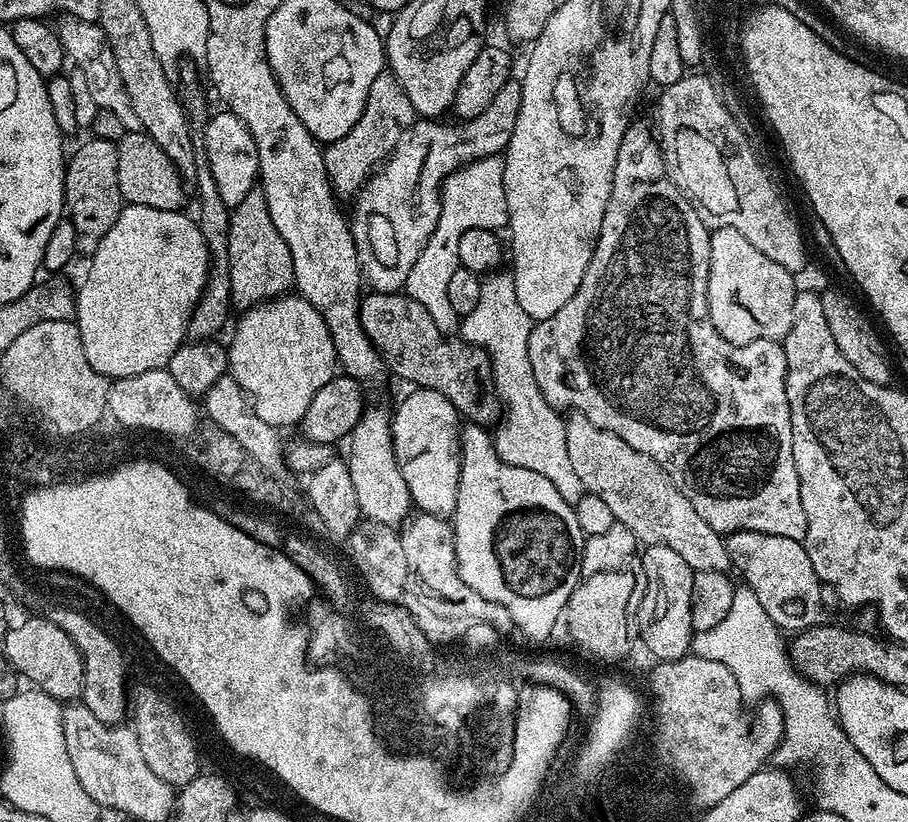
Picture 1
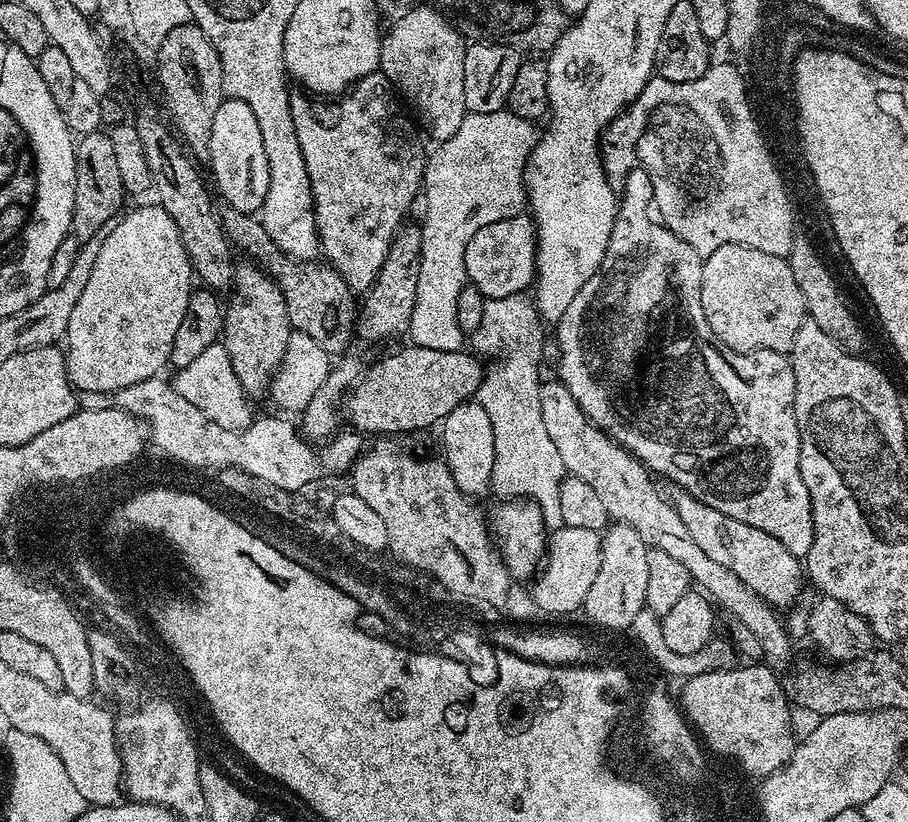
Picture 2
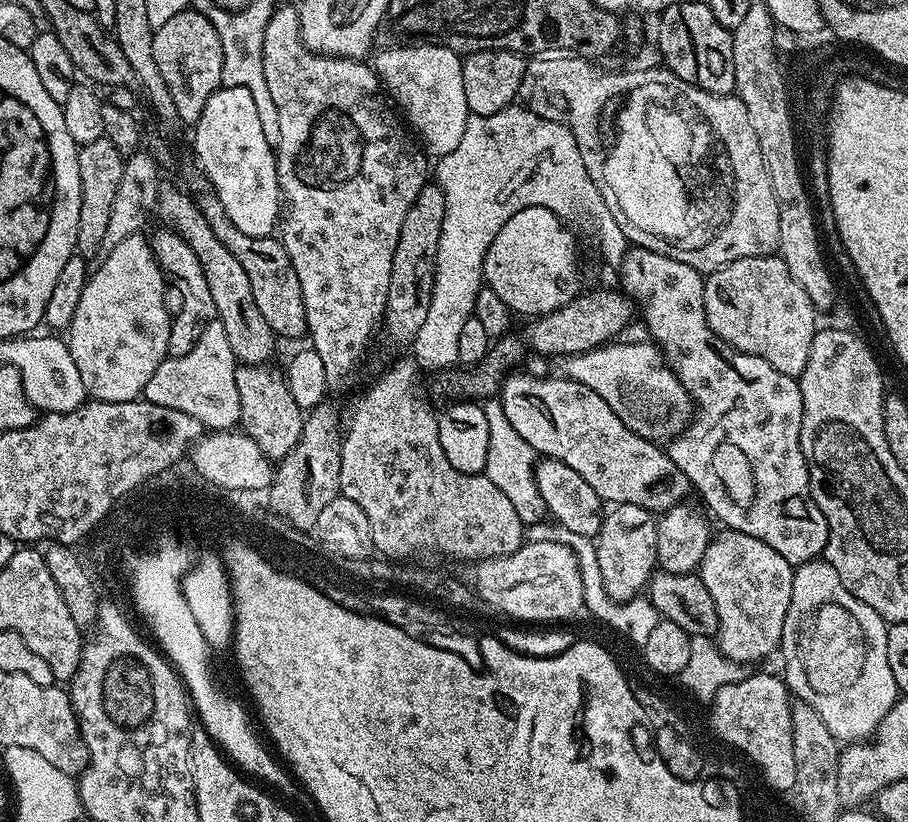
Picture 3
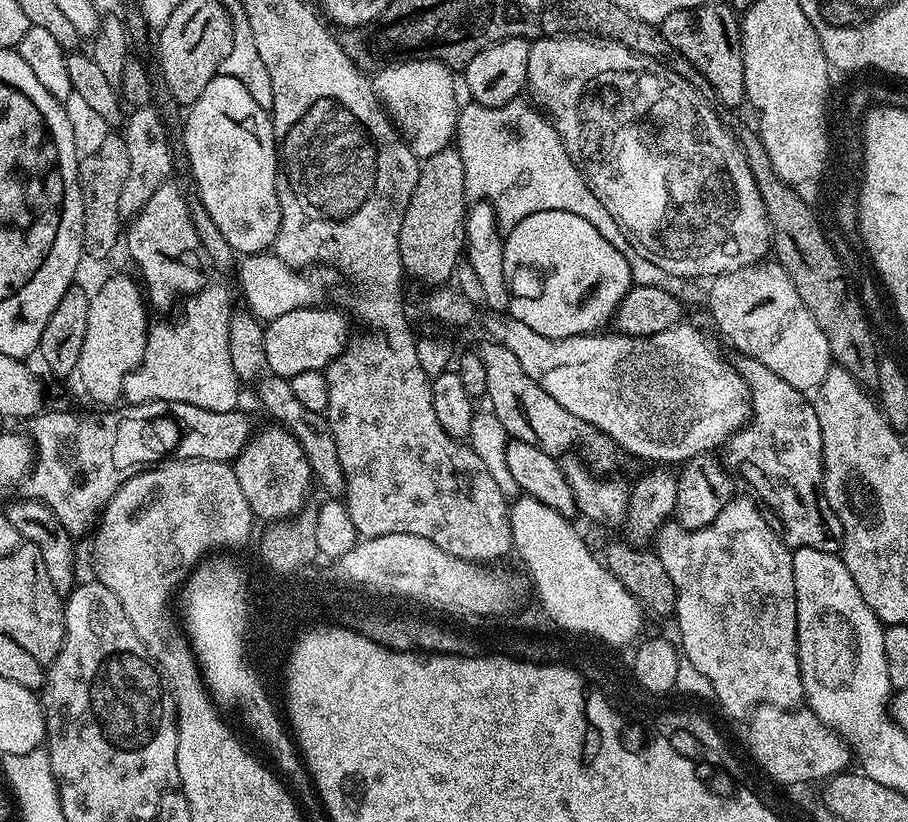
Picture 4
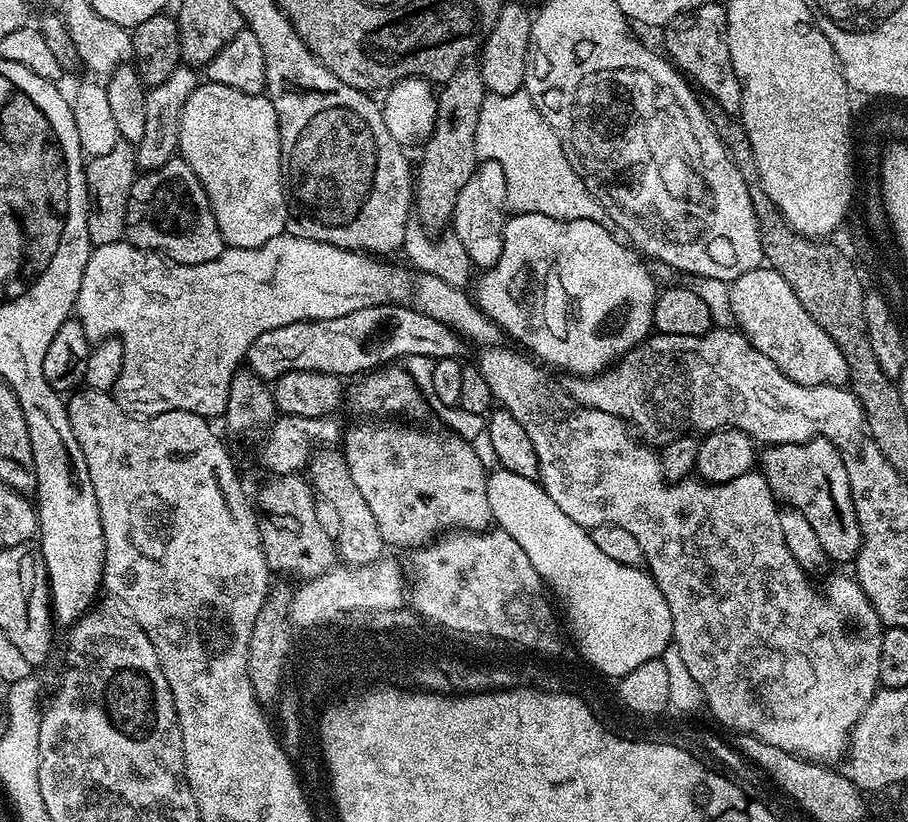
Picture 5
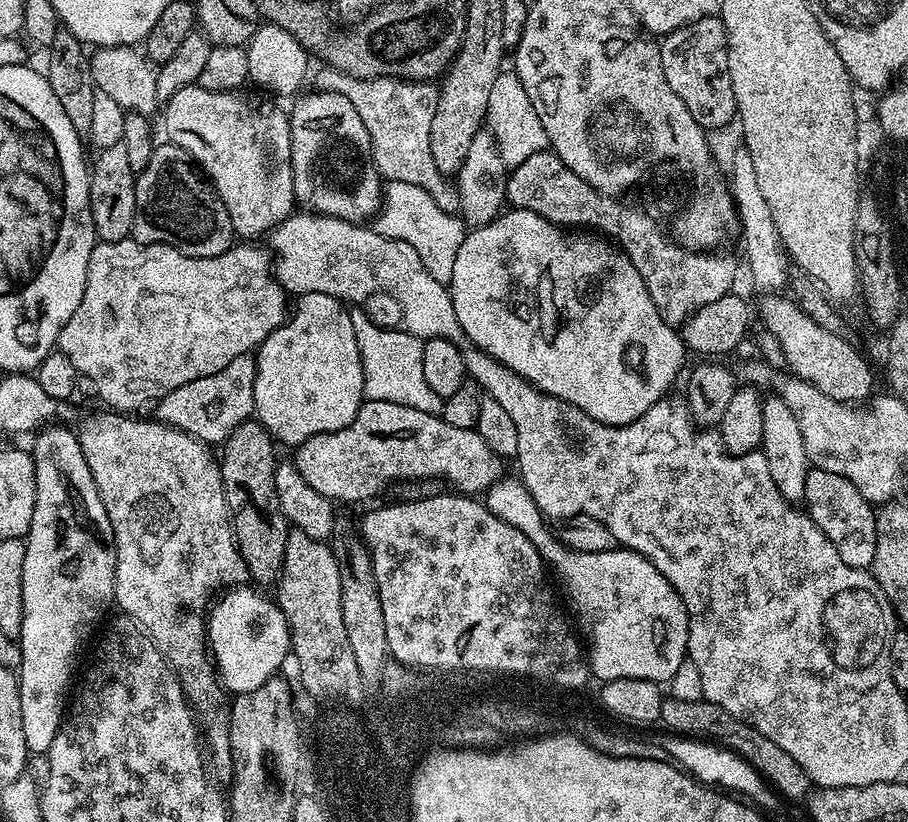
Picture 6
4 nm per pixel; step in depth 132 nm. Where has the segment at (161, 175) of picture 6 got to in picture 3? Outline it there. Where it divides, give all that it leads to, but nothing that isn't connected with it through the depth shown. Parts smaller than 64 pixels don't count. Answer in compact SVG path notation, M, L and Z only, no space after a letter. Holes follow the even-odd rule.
M164 226L161 229L161 232L151 233L150 243L152 252L160 263L160 269L166 274L167 283L176 287L176 292L184 303L180 317L172 320L172 333L168 339L168 356L181 356L194 350L206 330L208 321L216 319L216 307L210 294L210 286L206 283L206 274L202 274L202 266L194 250L190 250L190 246L186 246L186 242L182 242L179 234L171 228Z

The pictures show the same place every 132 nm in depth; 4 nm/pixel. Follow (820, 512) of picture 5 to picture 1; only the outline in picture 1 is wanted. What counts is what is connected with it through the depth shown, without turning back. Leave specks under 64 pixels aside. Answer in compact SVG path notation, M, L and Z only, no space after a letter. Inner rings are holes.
M629 123L626 134L622 138L622 146L618 146L618 162L614 162L614 186L610 190L610 202L606 206L606 218L602 218L602 230L600 231L600 236L596 239L596 248L592 251L592 257L586 266L586 274L582 274L582 282L578 286L578 290L574 290L574 298L570 298L570 302L566 302L566 306L562 306L562 310L558 310L558 314L554 314L549 320L535 321L530 330L528 353L530 354L530 370L534 370L534 382L538 382L538 390L542 390L542 398L546 398L546 402L550 402L552 408L581 412L594 426L610 431L611 434L618 435L627 445L649 455L650 458L654 458L655 462L658 462L658 465L662 466L662 469L666 470L666 474L674 480L674 485L678 486L678 490L686 496L687 501L694 506L694 509L702 516L703 521L708 522L716 532L721 534L761 532L767 536L781 536L782 538L794 538L795 540L803 541L808 523L806 522L806 510L802 510L802 494L800 493L800 483L798 482L798 470L794 466L794 442L792 441L792 427L790 426L790 402L786 402L786 354L784 353L783 343L779 340L759 340L758 342L750 342L749 344L731 344L730 342L726 342L726 338L722 338L722 334L718 334L718 330L714 330L714 322L710 322L710 314L708 313L710 228L704 225L706 223L705 217L701 215L696 205L681 192L680 187L668 175L668 167L664 165L664 154L660 150L660 142L654 135L653 129L651 127L648 129L644 124L636 123Z

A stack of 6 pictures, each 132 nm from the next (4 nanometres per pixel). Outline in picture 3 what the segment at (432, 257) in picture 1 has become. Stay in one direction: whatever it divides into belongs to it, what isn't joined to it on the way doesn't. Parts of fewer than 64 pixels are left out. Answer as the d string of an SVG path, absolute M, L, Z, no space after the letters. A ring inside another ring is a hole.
M509 106L489 116L469 115L466 122L466 134L450 154L439 157L434 164L434 182L446 198L446 218L442 218L442 238L438 238L438 254L434 266L434 290L430 294L430 311L426 314L422 326L418 329L416 340L410 346L415 359L428 368L449 369L458 361L458 337L462 326L476 310L476 299L480 289L485 287L484 259L494 234L518 214L530 206L542 206L561 218L580 216L585 212L592 228L596 231L596 240L600 243L600 252L604 260L612 266L618 266L629 250L628 239L624 231L614 222L614 214L606 210L598 186L586 174L584 159L580 153L580 144L574 138L572 130L564 124L542 118L523 106Z

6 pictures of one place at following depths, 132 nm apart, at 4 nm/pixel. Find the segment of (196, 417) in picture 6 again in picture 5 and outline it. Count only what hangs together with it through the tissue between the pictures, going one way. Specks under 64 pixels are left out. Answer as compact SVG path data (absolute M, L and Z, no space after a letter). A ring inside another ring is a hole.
M379 304L370 306L366 310L354 310L354 314L342 314L342 318L303 320L274 326L274 330L266 330L266 334L258 334L258 338L254 338L246 357L246 364L252 373L269 382L279 380L287 372L325 372L341 378L347 376L356 378L361 374L391 365L393 362L407 361L410 356L430 358L435 361L442 358L461 359L466 352L466 346L468 346L467 341L459 332L420 312L415 306Z

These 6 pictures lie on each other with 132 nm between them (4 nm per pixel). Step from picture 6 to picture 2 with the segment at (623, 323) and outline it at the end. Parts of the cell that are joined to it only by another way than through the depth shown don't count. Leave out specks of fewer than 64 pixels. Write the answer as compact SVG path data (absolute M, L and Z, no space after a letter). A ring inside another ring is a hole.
M531 215L502 218L502 222L482 226L466 246L466 274L468 283L489 300L527 293L536 279L536 226Z

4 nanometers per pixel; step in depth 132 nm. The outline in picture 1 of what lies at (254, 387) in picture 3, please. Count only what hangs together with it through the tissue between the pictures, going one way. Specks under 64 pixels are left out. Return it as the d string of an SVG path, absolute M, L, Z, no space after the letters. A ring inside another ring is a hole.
M257 186L238 202L238 206L230 211L230 238L228 239L228 273L232 287L232 304L247 310L256 304L263 304L266 300L275 300L283 296L294 284L294 258L290 258L290 246L278 234L273 219L270 218L270 209L266 206L263 188Z

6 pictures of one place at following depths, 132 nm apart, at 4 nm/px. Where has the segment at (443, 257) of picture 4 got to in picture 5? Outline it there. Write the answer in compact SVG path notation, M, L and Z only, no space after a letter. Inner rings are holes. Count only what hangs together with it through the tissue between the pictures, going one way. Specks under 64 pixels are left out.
M476 66L459 68L439 89L436 121L432 133L422 145L424 157L414 176L414 216L421 228L444 230L452 223L452 211L458 202L458 194L462 186L470 182L470 174L474 174L478 163L478 110L482 110L485 95L482 74Z

